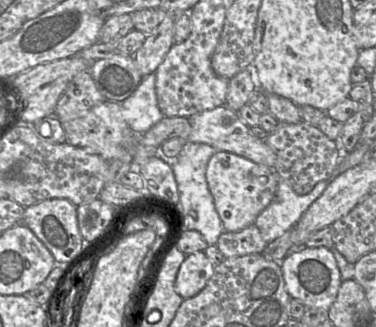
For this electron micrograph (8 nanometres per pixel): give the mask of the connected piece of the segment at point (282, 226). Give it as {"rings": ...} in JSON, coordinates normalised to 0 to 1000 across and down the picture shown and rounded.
{"rings":[[[739,538],[739,566],[731,590],[731,602],[723,618],[686,657],[678,673],[676,688],[689,700],[699,734],[713,746],[731,731],[747,725],[761,706],[774,706],[779,694],[790,685],[790,679],[801,670],[816,639],[827,630],[827,624],[862,587],[872,566],[875,554],[851,554],[838,572],[811,596],[790,596],[774,569],[755,550],[745,547]]]}

